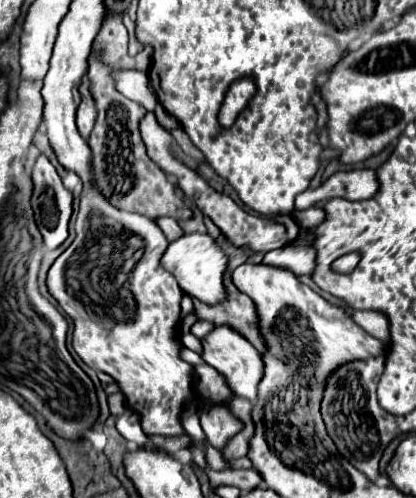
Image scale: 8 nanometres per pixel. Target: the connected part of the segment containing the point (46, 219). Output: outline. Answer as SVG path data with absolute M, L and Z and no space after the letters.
M40 155L36 159L32 179L34 179L34 197L32 197L34 217L38 223L38 229L44 237L44 247L52 251L52 249L58 249L68 239L68 223L70 223L70 215L72 215L72 193L62 185L60 175L56 173L54 165L44 155Z

